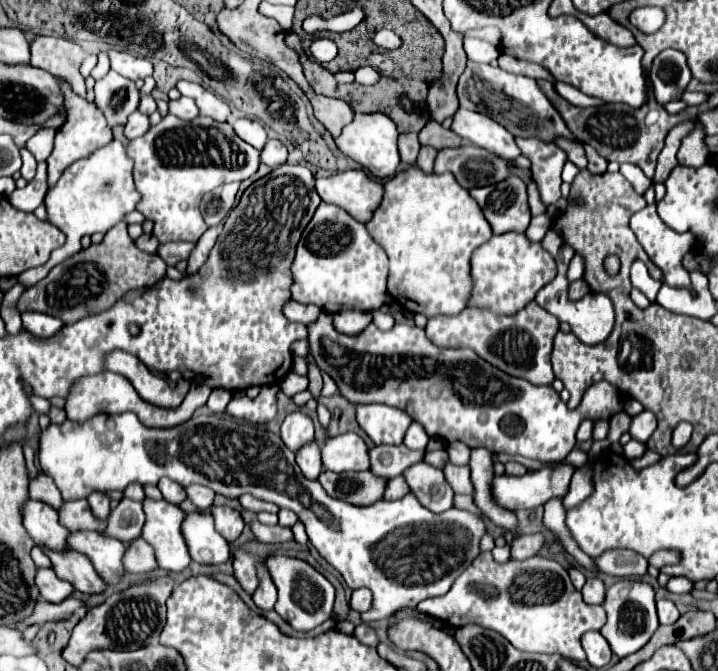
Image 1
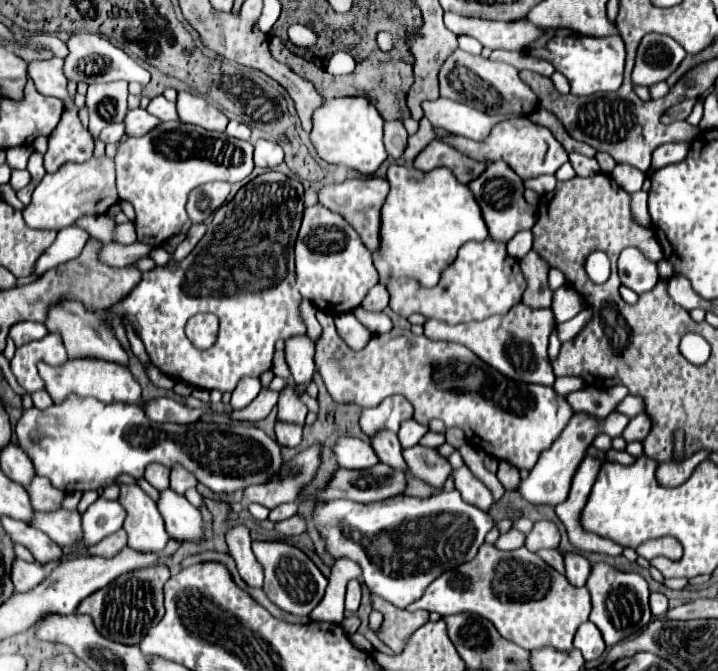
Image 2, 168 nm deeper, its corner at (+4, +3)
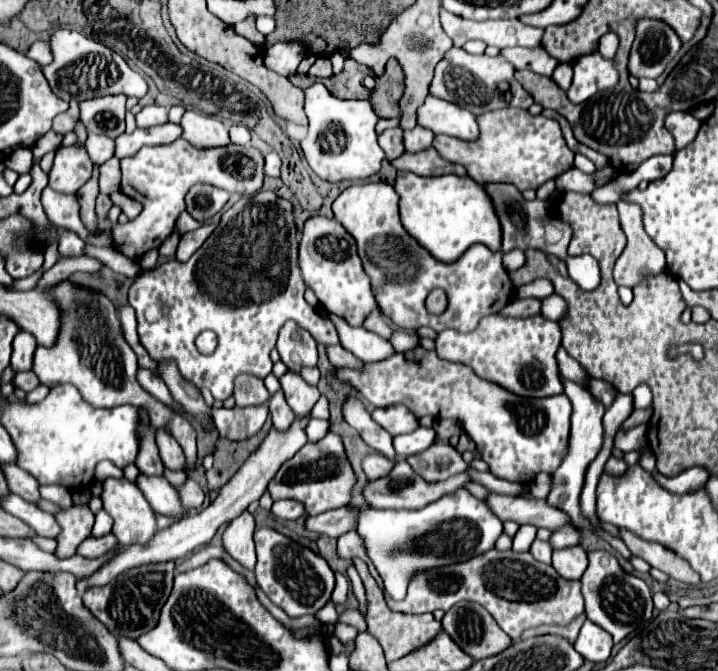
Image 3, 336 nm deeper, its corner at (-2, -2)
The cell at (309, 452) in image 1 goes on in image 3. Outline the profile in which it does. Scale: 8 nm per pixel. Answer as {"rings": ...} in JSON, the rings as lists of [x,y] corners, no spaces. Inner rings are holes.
{"rings":[[[277,391],[275,395],[271,395],[271,399],[267,401],[267,405],[269,405],[269,413],[271,413],[275,429],[287,429],[293,423],[295,413],[287,405],[287,401],[283,397],[283,391]]]}

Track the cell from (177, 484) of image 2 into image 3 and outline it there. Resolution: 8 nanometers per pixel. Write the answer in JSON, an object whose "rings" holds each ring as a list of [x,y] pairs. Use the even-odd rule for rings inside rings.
{"rings":[[[161,427],[155,431],[155,441],[159,447],[159,455],[165,463],[165,467],[169,469],[183,469],[183,451],[179,447],[179,443],[171,437],[171,433]]]}

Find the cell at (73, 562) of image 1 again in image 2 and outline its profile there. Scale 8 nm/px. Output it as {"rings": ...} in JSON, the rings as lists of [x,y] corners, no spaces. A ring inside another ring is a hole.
{"rings":[[[1,518],[3,520],[3,526],[7,530],[7,534],[13,538],[15,544],[23,544],[25,548],[31,550],[31,554],[35,556],[35,560],[39,564],[59,564],[63,560],[63,550],[61,546],[57,546],[47,534],[43,534],[41,530],[25,524],[25,522],[19,522],[19,520],[13,520],[13,518]]]}

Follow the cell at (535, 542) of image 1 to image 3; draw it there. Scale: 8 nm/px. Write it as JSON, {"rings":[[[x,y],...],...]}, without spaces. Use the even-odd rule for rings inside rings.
{"rings":[[[573,525],[561,527],[559,531],[553,531],[551,539],[549,539],[553,549],[563,549],[563,547],[571,547],[571,545],[579,545],[581,543],[581,531]]]}

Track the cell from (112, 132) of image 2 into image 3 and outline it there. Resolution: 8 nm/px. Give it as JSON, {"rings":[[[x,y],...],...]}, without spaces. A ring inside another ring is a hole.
{"rings":[[[89,133],[87,141],[85,141],[85,149],[87,149],[87,155],[89,155],[93,165],[103,165],[107,159],[113,157],[115,141],[107,139],[103,135],[91,135]]]}

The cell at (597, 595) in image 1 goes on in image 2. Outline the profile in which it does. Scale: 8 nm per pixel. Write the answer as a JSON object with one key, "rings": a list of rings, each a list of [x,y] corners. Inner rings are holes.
{"rings":[[[565,554],[565,568],[565,576],[573,586],[583,588],[587,584],[587,578],[591,574],[591,564],[587,562],[587,558],[583,558],[581,554]]]}

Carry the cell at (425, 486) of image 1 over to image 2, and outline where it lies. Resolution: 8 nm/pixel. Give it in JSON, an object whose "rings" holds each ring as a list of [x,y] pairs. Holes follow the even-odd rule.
{"rings":[[[381,432],[377,434],[373,440],[371,440],[373,448],[375,448],[375,454],[381,462],[389,464],[391,468],[395,470],[401,470],[405,472],[407,476],[411,476],[409,468],[407,468],[407,462],[403,460],[403,454],[401,454],[401,444],[397,440],[397,434],[389,434],[389,432]]]}

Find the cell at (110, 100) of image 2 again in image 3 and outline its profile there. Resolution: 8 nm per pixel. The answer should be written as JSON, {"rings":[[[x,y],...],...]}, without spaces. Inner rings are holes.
{"rings":[[[125,95],[95,97],[79,103],[79,119],[91,133],[115,139],[125,131]]]}

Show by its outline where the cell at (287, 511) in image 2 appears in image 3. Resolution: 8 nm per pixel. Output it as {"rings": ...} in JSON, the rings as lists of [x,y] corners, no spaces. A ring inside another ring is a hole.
{"rings":[[[281,499],[281,501],[275,501],[275,503],[273,503],[271,513],[273,513],[277,519],[295,521],[295,519],[299,519],[299,517],[305,513],[305,507],[303,507],[303,503],[295,501],[295,499]]]}

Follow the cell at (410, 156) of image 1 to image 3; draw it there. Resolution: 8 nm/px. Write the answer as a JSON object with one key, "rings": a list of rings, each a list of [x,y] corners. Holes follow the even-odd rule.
{"rings":[[[399,127],[395,129],[385,129],[381,135],[379,135],[379,145],[381,149],[385,151],[385,157],[389,161],[397,159],[399,155],[405,153],[405,147],[403,147],[403,131]]]}

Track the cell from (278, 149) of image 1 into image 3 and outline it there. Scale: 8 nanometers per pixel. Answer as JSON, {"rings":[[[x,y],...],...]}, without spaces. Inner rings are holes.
{"rings":[[[269,153],[265,155],[265,173],[271,177],[279,177],[279,167],[281,167],[281,159],[277,153]]]}

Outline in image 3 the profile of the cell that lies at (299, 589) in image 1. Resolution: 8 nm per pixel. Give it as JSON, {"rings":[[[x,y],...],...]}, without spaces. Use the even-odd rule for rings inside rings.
{"rings":[[[261,527],[259,531],[255,531],[255,547],[257,547],[257,565],[255,565],[257,585],[291,619],[315,615],[331,599],[335,575],[321,555],[313,553],[309,547],[295,543],[293,539],[285,537],[283,533],[271,527]]]}

